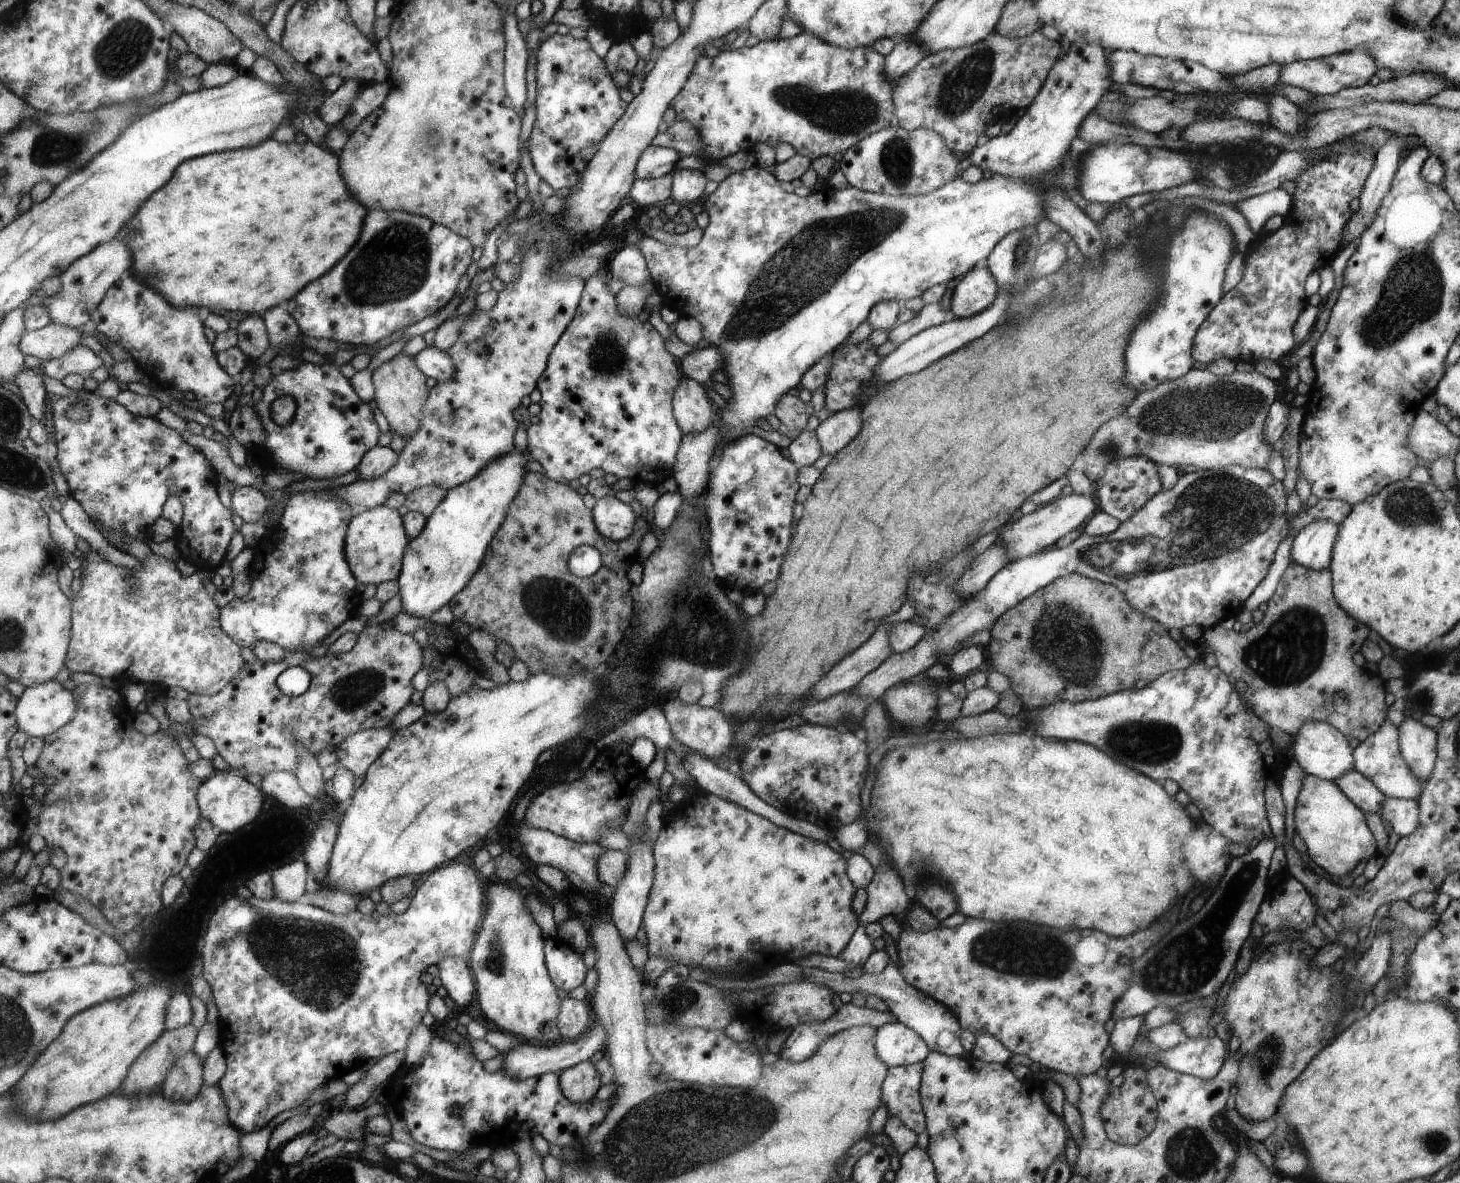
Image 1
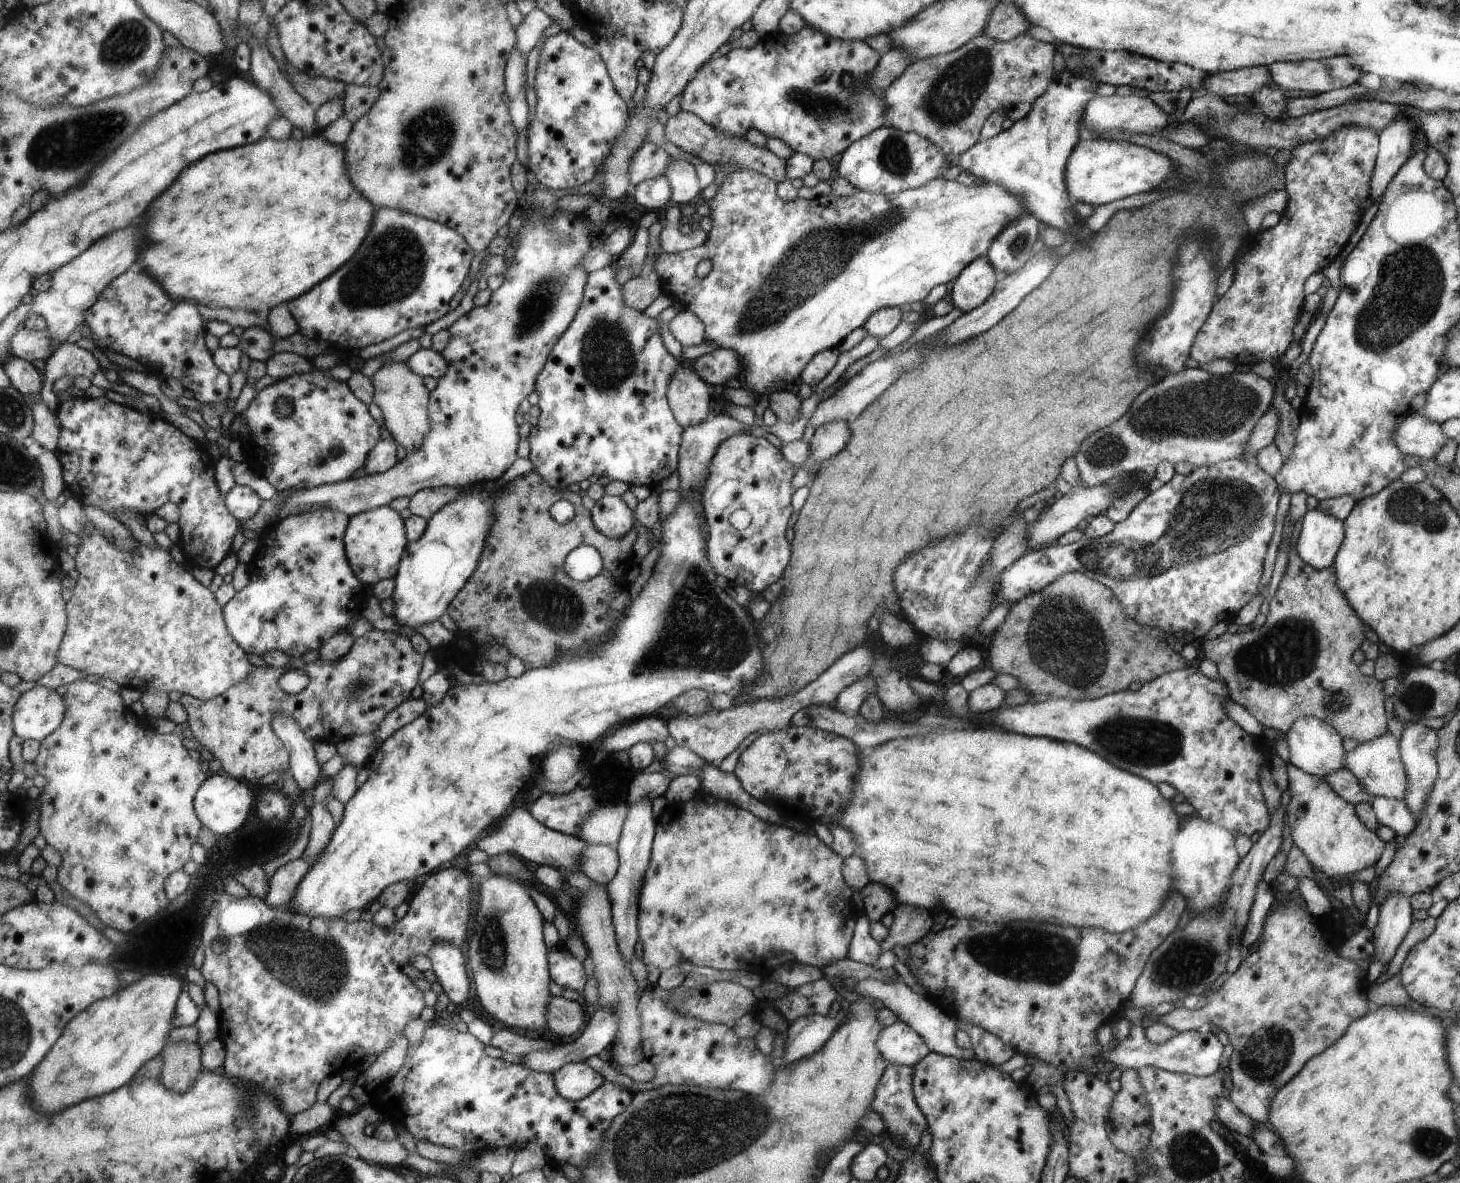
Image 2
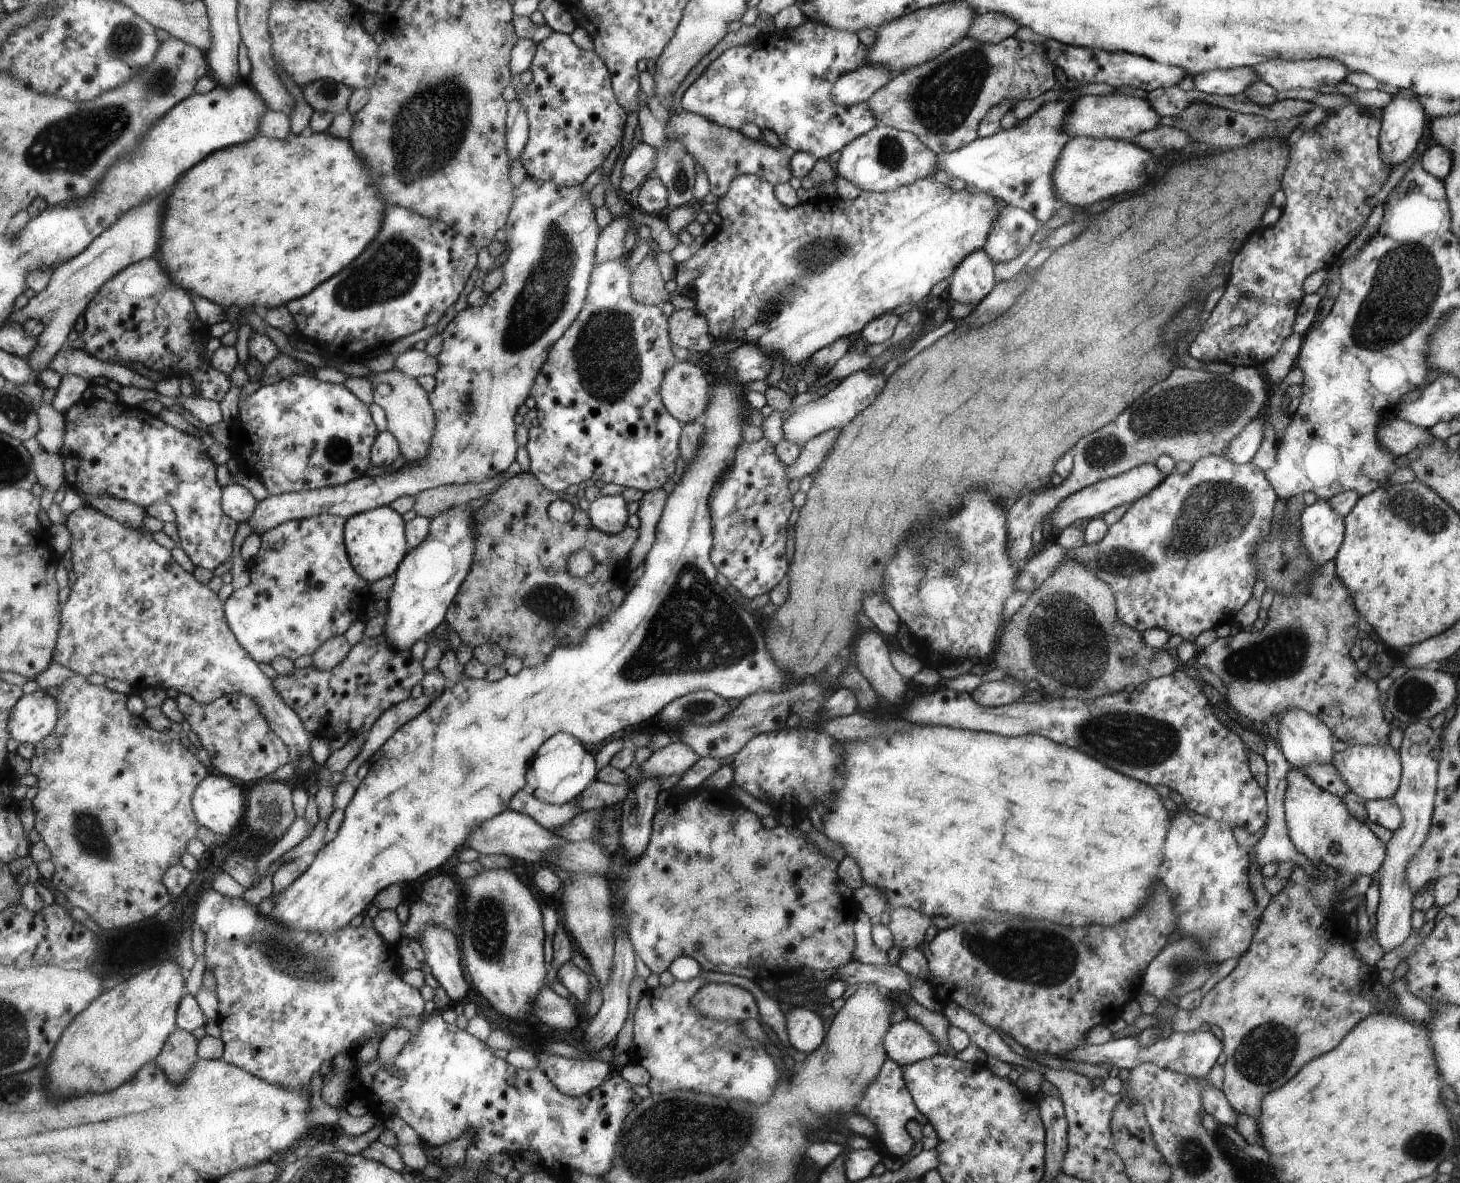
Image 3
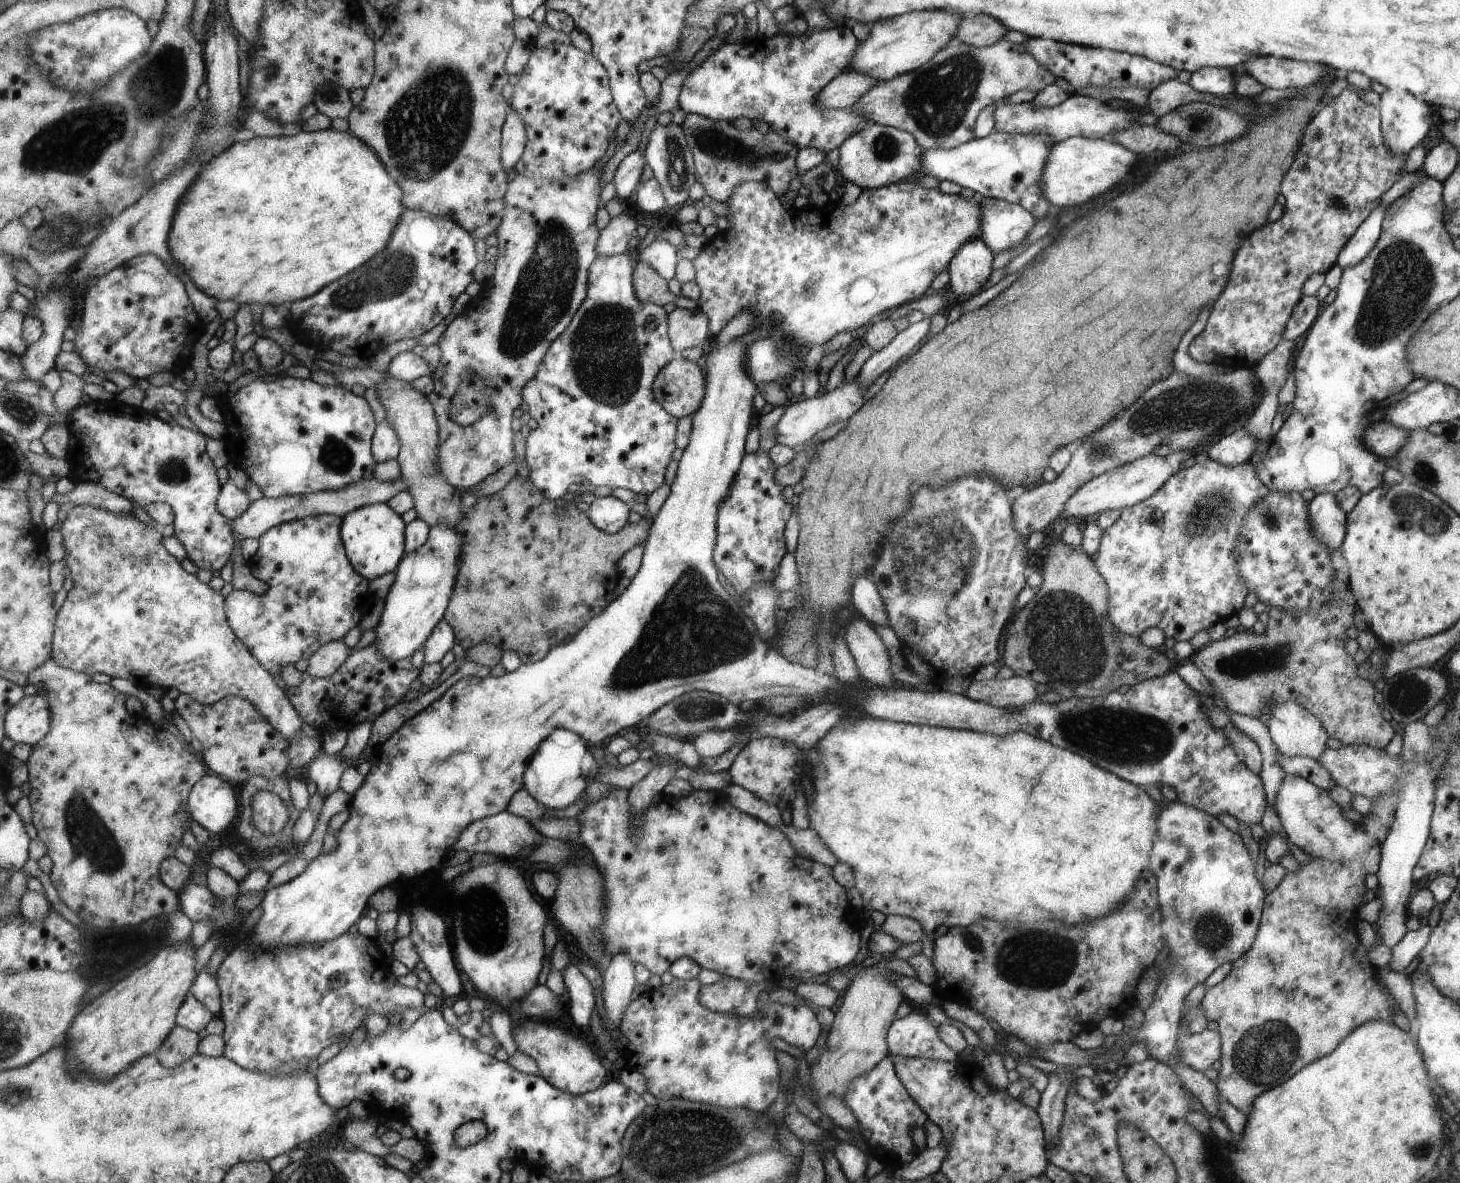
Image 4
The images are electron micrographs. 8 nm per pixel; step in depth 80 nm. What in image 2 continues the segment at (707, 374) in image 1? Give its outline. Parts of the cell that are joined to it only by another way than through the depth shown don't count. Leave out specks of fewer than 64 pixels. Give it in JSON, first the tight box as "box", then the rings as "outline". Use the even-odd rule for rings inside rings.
{"box":[694,346,740,385],"outline":[[[717,346],[701,355],[694,362],[694,368],[709,384],[725,385],[725,380],[740,375],[740,357],[731,349]]]}

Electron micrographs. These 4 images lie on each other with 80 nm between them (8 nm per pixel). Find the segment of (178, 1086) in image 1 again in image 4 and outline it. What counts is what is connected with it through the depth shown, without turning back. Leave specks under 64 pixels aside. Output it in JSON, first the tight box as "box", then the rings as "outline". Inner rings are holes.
{"box":[156,1025,201,1068],"outline":[[[177,1025],[156,1055],[167,1068],[180,1067],[198,1053],[201,1041],[197,1032]]]}

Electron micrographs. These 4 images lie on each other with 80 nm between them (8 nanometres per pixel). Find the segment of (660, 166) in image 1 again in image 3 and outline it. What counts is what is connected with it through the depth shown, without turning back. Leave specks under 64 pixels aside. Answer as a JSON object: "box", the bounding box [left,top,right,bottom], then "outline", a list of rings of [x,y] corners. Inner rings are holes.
{"box":[620,142,656,192],"outline":[[[645,142],[638,143],[631,150],[623,164],[620,190],[633,192],[652,175],[655,175],[656,149]]]}

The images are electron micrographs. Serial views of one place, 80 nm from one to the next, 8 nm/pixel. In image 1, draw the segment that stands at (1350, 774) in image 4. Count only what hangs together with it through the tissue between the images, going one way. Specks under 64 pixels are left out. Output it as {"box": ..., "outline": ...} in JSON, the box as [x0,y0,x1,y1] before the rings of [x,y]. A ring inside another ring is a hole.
{"box":[1353,717,1422,799],"outline":[[[1387,717],[1384,723],[1362,740],[1353,750],[1354,768],[1368,778],[1386,797],[1416,799],[1422,789],[1422,782],[1409,770],[1398,747],[1398,728]]]}

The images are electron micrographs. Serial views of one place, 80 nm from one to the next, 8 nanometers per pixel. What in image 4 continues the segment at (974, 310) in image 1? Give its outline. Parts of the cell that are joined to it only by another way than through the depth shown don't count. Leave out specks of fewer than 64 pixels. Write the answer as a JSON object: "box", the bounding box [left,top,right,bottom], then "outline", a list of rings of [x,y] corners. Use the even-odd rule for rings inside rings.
{"box":[946,236,993,299],"outline":[[[979,236],[969,239],[957,249],[946,268],[949,277],[946,291],[951,299],[957,296],[968,299],[983,290],[983,284],[991,274],[993,253]]]}

